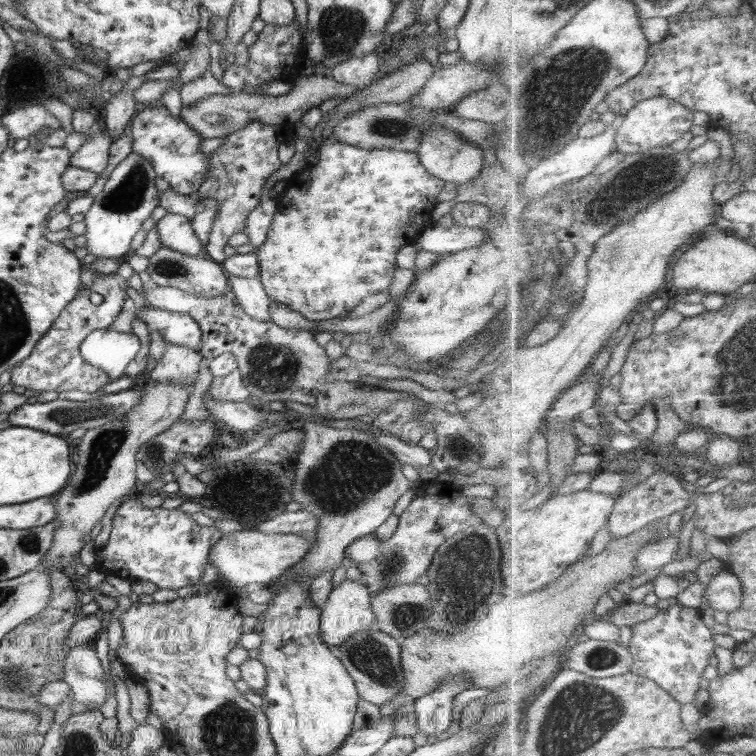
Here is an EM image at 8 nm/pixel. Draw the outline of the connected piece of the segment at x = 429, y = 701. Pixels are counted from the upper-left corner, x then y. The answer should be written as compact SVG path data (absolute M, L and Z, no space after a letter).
M452 676L440 684L438 690L414 700L414 712L420 734L430 739L443 737L452 722L452 709L455 696L470 688L465 676Z

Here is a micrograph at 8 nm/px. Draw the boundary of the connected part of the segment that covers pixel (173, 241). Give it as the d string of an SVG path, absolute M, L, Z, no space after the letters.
M166 213L156 221L161 246L190 256L198 256L205 250L205 244L192 230L190 219L174 213Z

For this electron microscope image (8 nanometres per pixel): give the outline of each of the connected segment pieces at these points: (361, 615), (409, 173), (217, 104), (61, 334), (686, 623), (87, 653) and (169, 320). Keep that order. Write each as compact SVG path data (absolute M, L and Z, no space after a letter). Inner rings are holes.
M345 579L328 595L328 600L320 610L320 639L326 643L330 650L334 650L336 645L352 637L354 633L373 628L376 622L376 614L371 609L371 596L368 587L363 581L352 581Z
M330 136L324 139L322 145L319 146L318 156L320 156L320 159L316 164L306 164L304 169L294 172L290 179L285 180L286 189L282 189L275 196L278 210L273 216L266 242L261 244L255 251L259 261L259 280L271 301L276 302L277 305L288 306L289 310L294 310L296 313L302 314L307 320L314 322L339 318L346 311L350 313L362 302L362 299L371 294L388 290L393 282L394 272L398 268L395 264L396 252L402 246L412 244L415 238L426 228L426 222L431 220L432 210L438 203L438 194L440 194L445 184L444 180L432 176L422 166L417 151L361 149L360 147L340 142L334 136Z
M299 75L288 94L281 97L262 95L256 93L230 93L230 95L208 95L206 98L182 106L180 116L200 134L201 138L224 138L232 132L250 125L252 121L262 121L266 124L295 123L300 120L302 115L306 114L314 106L320 106L324 100L331 98L348 98L354 94L355 88L346 84L339 84L324 75Z
M117 273L93 276L93 280L90 286L82 286L76 298L62 310L59 318L56 318L48 333L36 344L28 358L9 370L13 386L24 386L38 394L44 391L58 394L66 390L80 390L80 392L92 394L92 392L100 391L100 388L110 382L106 371L84 360L79 353L79 347L90 332L109 329L113 327L113 324L122 324L122 309L129 299L128 284L127 280ZM93 292L104 297L102 304L90 302L89 297Z
M676 603L666 609L662 609L660 614L652 618L652 620L635 624L632 627L632 631L633 637L630 640L629 649L636 659L633 671L636 674L650 677L659 682L683 704L696 703L698 692L702 688L702 678L706 674L708 664L712 664L712 657L716 655L718 648L714 641L715 631L704 622L704 618L700 614L700 608Z
M79 643L78 646L73 646L64 657L62 672L62 680L68 682L74 696L72 714L78 715L90 710L98 712L95 705L105 704L108 692L106 672L94 643Z
M149 305L139 310L136 315L148 325L149 332L158 332L166 343L200 350L202 332L194 318L158 310Z

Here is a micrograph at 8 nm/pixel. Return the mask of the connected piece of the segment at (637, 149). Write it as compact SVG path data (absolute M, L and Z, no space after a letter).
M656 97L639 102L623 120L617 138L618 150L626 154L643 153L654 147L670 146L694 128L694 111L668 97Z

